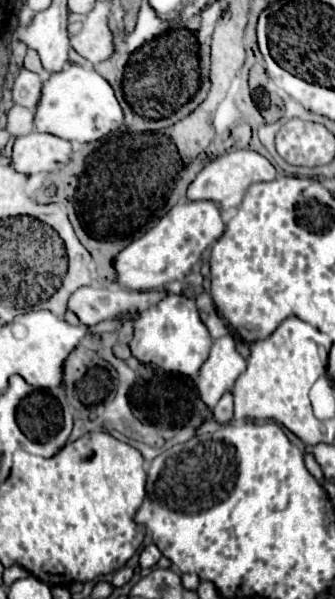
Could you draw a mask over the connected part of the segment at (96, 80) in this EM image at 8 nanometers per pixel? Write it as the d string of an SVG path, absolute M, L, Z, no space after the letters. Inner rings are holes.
M69 65L43 83L41 105L35 111L35 127L37 131L67 141L89 143L123 127L123 109L117 103L113 87L95 69Z

